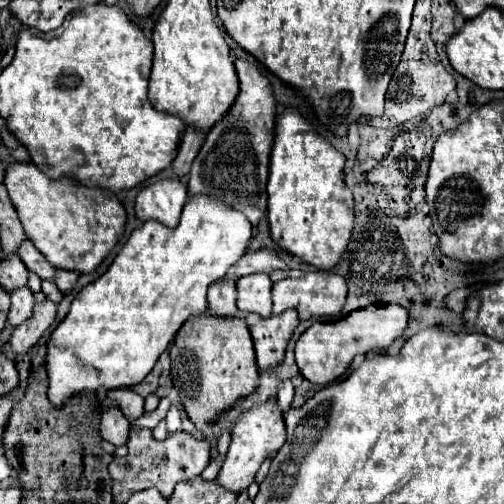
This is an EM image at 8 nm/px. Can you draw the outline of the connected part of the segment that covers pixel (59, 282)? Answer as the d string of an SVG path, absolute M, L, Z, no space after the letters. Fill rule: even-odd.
M57 269L57 273L55 273L55 285L59 287L61 293L69 293L73 289L73 285L77 283L77 277L79 277L79 273L75 273L75 271Z

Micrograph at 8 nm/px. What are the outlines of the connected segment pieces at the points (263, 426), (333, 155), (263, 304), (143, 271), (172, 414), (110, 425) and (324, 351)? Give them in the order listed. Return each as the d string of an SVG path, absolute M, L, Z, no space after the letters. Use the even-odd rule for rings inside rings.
M275 399L243 413L239 417L235 429L233 429L233 439L231 439L227 457L221 465L221 471L219 471L215 481L221 487L225 487L225 491L231 491L231 493L239 495L241 491L245 491L253 483L257 469L269 457L269 453L281 449L283 443L285 443L285 419L283 419L283 413L281 413Z
M281 111L267 183L271 239L319 271L331 271L343 259L353 233L353 195L343 181L343 165L345 157L317 135L299 111Z
M265 273L241 277L237 281L237 307L243 313L257 313L261 317L271 315L271 281Z
M195 195L189 199L175 229L169 229L157 221L145 221L141 229L135 229L129 241L117 253L111 267L97 281L85 285L77 293L67 317L49 335L45 359L49 401L53 401L53 405L65 405L73 393L95 393L99 389L111 391L141 383L155 367L159 355L169 347L181 325L191 315L203 315L207 311L209 285L223 279L227 269L243 257L251 235L251 223L245 215L205 195Z
M171 405L169 413L167 413L167 417L165 417L167 433L169 433L169 435L173 435L173 433L177 433L177 431L179 431L179 427L181 427L181 415L183 415L181 405Z
M111 407L107 411L103 411L101 417L101 437L109 443L113 443L115 447L125 445L125 441L129 439L129 421L125 419L125 415L117 409Z
M369 305L365 309L353 311L339 321L321 323L315 321L297 341L295 359L299 365L301 375L317 385L325 385L337 377L341 377L349 365L353 363L355 355L367 353L383 353L395 339L399 339L407 327L407 309L401 305L385 305L375 307Z

